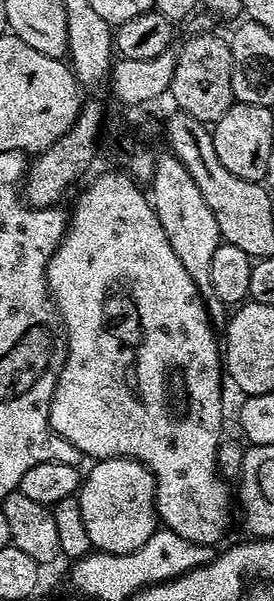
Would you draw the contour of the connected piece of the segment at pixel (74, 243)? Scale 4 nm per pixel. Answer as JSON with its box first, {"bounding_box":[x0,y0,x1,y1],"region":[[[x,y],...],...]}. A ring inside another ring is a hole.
{"bounding_box":[45,171,235,547],"region":[[[118,171],[118,173],[101,173],[81,194],[77,197],[77,206],[74,207],[73,213],[68,214],[67,228],[65,231],[65,237],[59,244],[57,244],[57,250],[49,256],[49,262],[45,268],[45,281],[49,285],[49,296],[53,298],[55,302],[55,308],[58,318],[63,326],[64,332],[67,334],[67,345],[69,341],[69,353],[67,349],[67,356],[64,358],[61,366],[61,374],[57,380],[57,386],[53,392],[53,398],[51,399],[51,407],[49,408],[49,428],[53,430],[57,436],[67,439],[67,443],[71,443],[89,459],[104,459],[107,457],[129,457],[133,461],[140,461],[142,465],[145,465],[149,469],[149,473],[153,476],[153,488],[155,490],[155,496],[157,498],[157,515],[160,524],[164,528],[175,531],[175,535],[179,535],[183,539],[187,539],[191,543],[196,545],[207,545],[210,547],[216,546],[216,541],[221,541],[225,537],[225,532],[233,525],[233,513],[235,517],[235,497],[231,492],[231,485],[226,478],[222,477],[217,471],[217,448],[219,443],[223,440],[223,433],[221,433],[221,424],[225,421],[225,405],[221,402],[221,377],[223,381],[223,353],[219,348],[219,337],[215,332],[215,326],[212,321],[209,320],[209,312],[205,309],[205,301],[201,297],[201,292],[197,290],[196,283],[191,279],[191,275],[187,275],[187,267],[183,267],[183,263],[179,261],[179,255],[175,255],[174,248],[171,247],[171,243],[167,243],[167,231],[163,231],[163,223],[159,223],[159,215],[155,215],[150,198],[147,196],[140,184],[134,181],[128,173],[124,171]]]}

